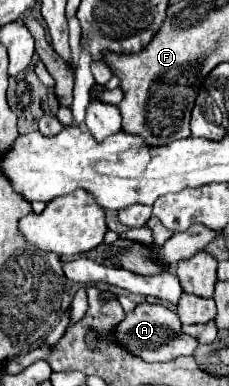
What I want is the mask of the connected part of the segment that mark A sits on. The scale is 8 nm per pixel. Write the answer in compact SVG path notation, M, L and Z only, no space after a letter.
M138 304L132 312L126 312L126 318L112 330L112 338L130 354L142 358L144 362L170 362L178 356L192 356L198 348L198 342L182 332L178 314L168 310L162 304Z

